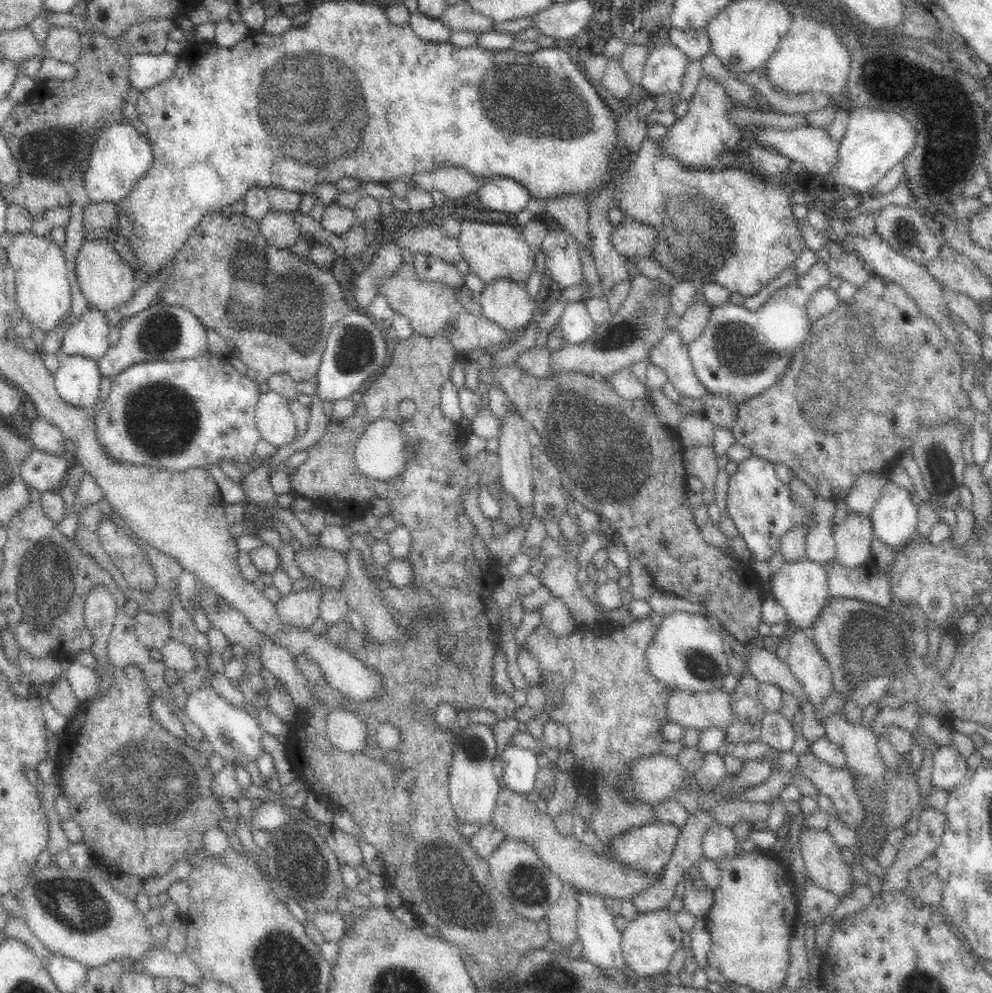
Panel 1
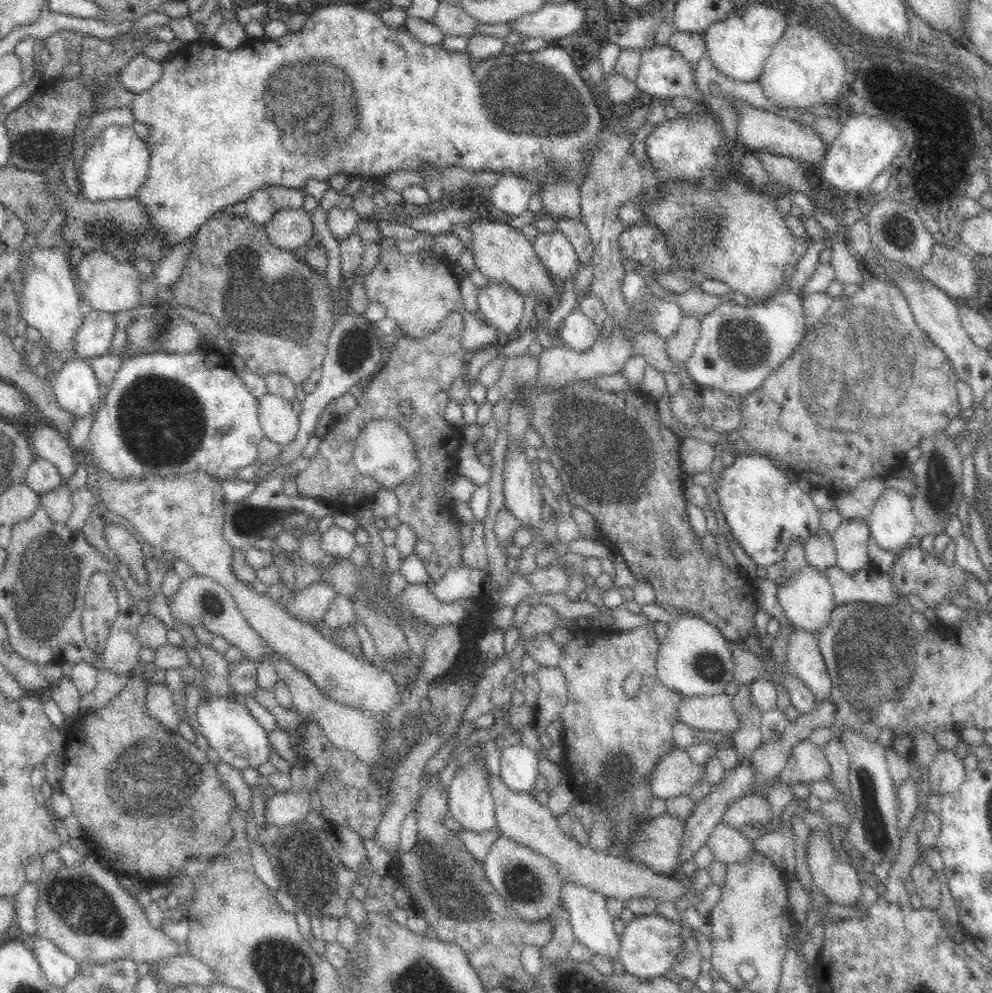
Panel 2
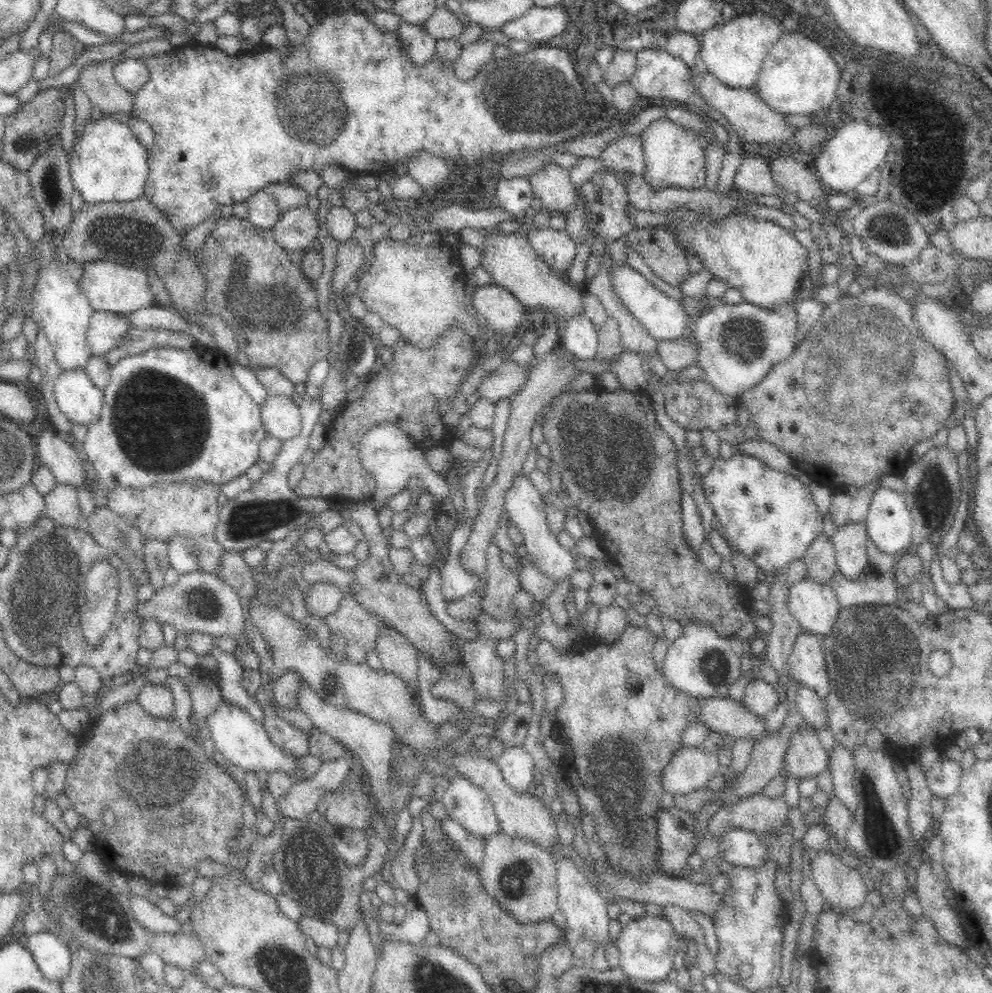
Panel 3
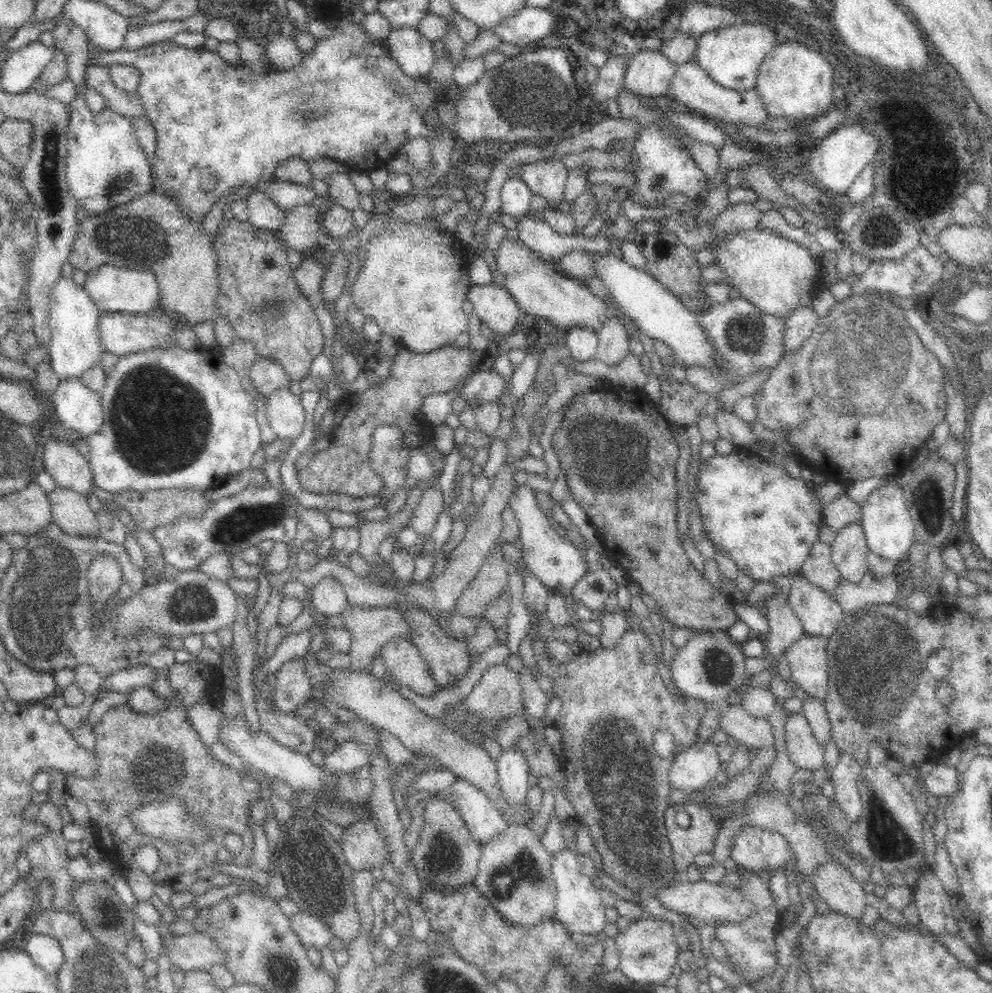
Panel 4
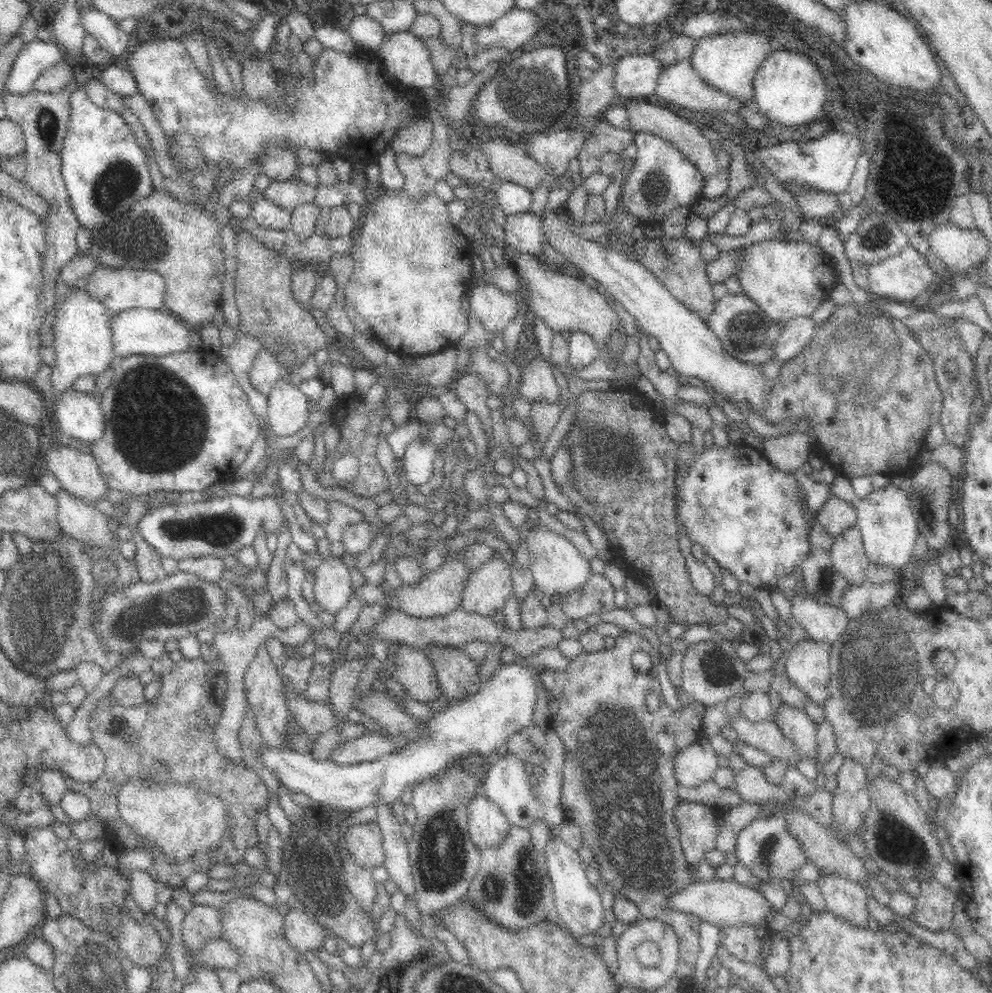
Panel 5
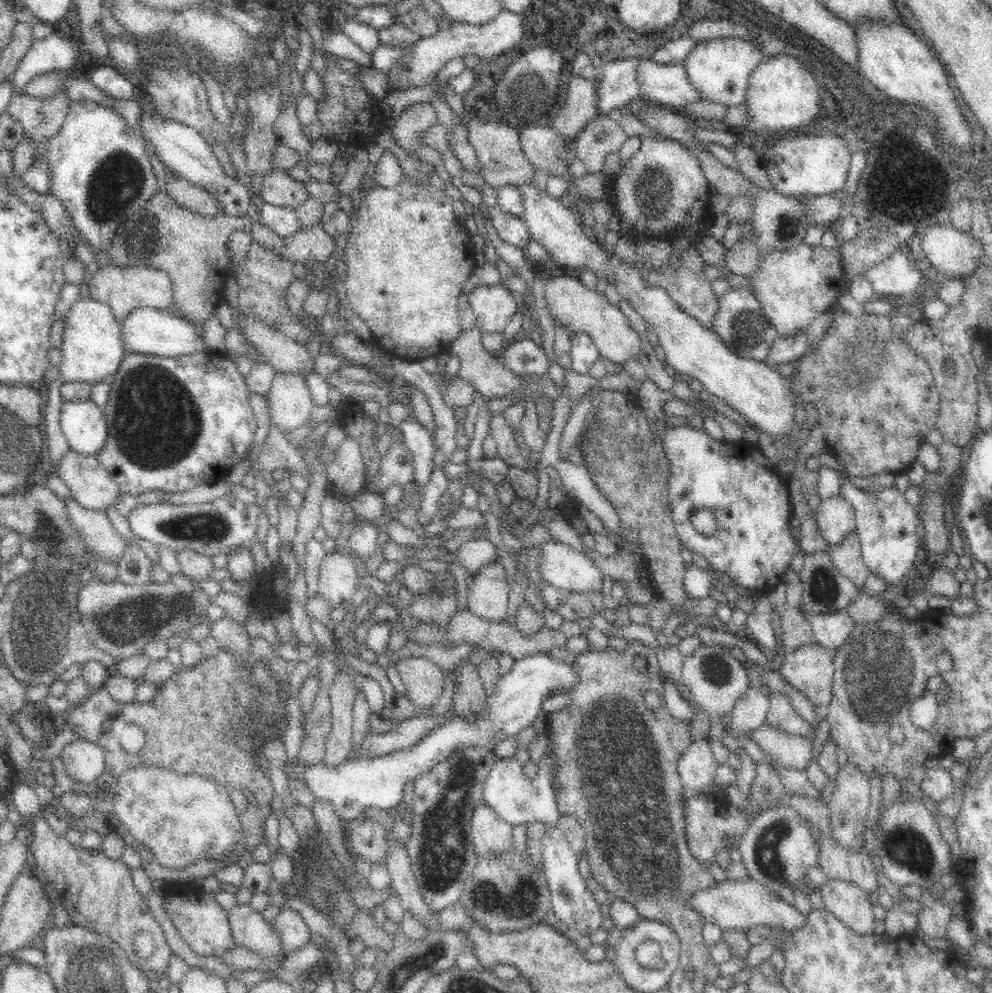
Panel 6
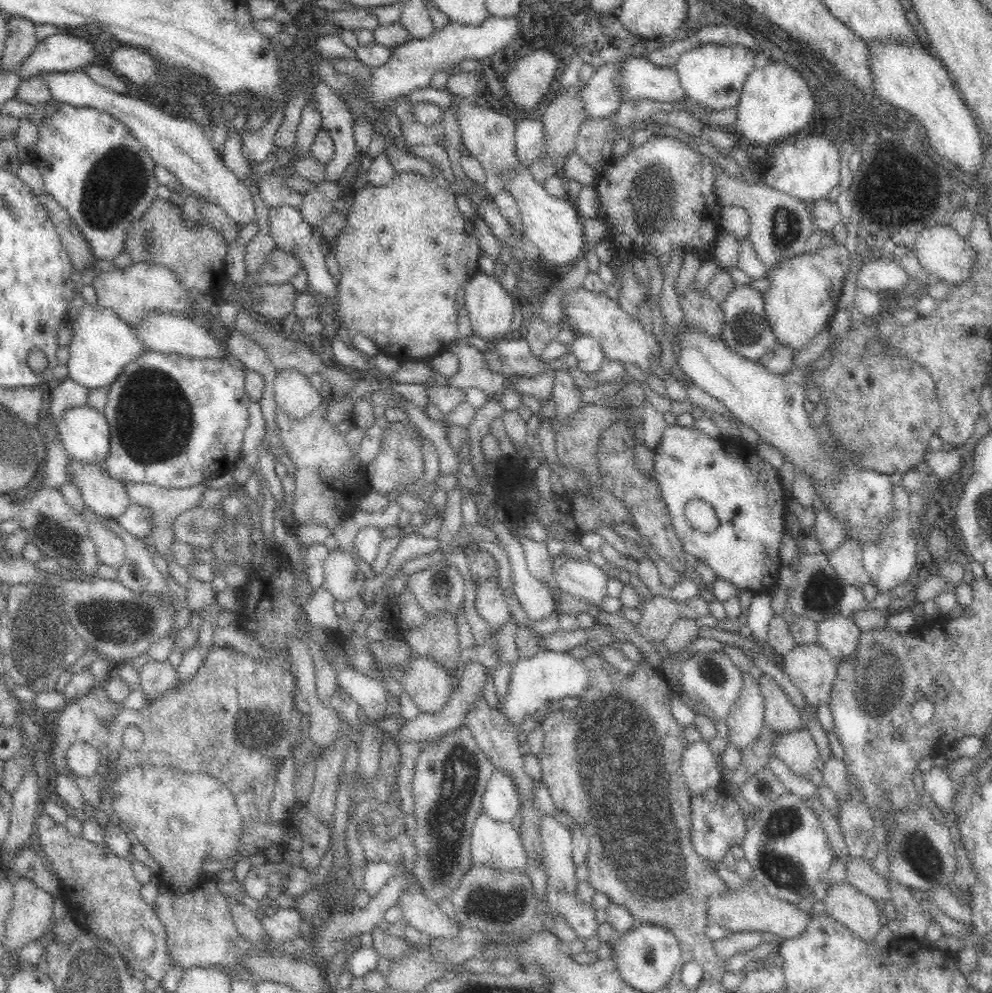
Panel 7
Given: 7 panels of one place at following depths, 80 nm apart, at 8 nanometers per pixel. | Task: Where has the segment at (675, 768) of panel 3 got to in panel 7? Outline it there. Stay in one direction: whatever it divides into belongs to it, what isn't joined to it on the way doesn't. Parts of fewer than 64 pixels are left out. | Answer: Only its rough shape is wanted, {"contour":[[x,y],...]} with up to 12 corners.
{"contour":[[710,742],[690,744],[681,757],[691,795],[722,788]]}

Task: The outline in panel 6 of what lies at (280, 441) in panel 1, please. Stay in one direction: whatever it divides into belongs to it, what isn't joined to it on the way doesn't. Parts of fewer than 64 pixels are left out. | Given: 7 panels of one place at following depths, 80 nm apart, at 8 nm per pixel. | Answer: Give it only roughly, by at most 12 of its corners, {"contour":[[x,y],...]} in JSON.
{"contour":[[278,373],[267,394],[270,424],[284,434],[310,418],[299,373]]}

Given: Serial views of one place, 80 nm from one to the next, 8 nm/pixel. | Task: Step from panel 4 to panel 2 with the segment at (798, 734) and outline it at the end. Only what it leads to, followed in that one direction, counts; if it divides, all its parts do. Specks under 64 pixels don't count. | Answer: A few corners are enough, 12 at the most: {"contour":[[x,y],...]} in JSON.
{"contour":[[797,742],[782,772],[752,794],[767,800],[780,783],[827,781],[839,793],[822,748]]}

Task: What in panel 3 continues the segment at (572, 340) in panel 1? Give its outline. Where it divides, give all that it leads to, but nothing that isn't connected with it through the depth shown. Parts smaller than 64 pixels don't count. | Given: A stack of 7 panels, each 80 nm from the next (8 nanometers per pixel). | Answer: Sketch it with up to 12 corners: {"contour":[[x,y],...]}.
{"contour":[[584,314],[570,316],[561,344],[579,360],[598,348],[597,328]]}

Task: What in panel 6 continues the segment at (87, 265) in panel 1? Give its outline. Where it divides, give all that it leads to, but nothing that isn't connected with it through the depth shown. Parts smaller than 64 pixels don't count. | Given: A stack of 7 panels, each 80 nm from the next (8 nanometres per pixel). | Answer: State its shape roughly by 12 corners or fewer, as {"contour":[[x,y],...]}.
{"contour":[[98,269],[87,285],[118,321],[140,307],[173,311],[168,274]]}

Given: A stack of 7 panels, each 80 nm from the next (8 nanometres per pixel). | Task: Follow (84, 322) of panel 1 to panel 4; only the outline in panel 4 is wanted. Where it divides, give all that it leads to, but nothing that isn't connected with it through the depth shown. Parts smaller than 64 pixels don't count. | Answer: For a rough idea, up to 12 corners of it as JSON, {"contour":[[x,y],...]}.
{"contour":[[143,313],[98,314],[104,352],[167,348],[168,321]]}

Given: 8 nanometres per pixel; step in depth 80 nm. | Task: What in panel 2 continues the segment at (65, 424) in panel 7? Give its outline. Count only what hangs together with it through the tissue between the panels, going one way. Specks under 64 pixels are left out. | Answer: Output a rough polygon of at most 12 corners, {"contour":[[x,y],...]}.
{"contour":[[88,359],[65,361],[51,382],[58,404],[93,414],[101,385]]}

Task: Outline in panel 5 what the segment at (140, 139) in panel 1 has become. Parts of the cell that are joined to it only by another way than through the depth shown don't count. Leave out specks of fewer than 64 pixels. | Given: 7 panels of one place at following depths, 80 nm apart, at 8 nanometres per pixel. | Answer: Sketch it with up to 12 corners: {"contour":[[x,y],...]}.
{"contour":[[71,92],[62,176],[78,222],[102,228],[150,196],[122,114]]}

